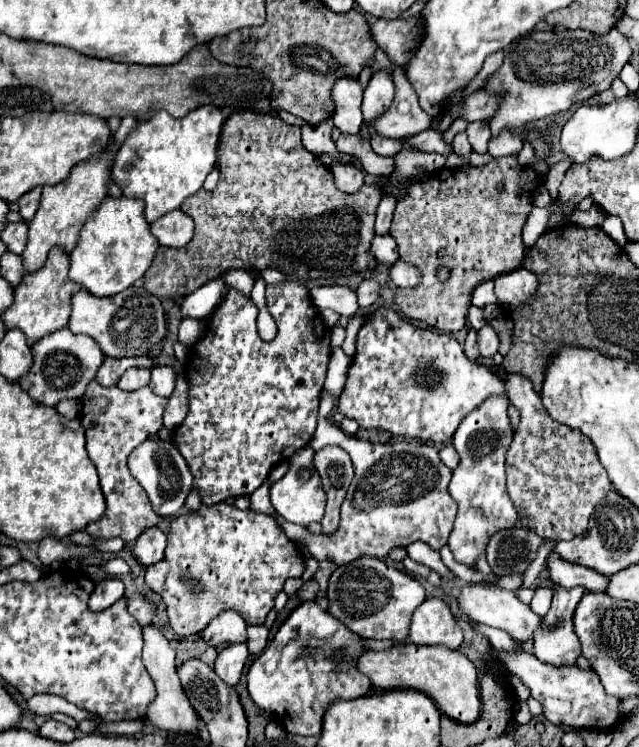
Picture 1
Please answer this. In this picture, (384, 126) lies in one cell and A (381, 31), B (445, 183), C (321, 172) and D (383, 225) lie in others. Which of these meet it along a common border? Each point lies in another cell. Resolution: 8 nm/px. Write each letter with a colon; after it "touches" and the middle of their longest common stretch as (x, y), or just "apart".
A: touches (398, 66)
B: apart
C: apart
D: apart

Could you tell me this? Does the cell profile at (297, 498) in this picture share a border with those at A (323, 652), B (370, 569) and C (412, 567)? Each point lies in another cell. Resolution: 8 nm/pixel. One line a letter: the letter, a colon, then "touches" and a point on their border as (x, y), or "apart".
A: apart
B: apart
C: apart

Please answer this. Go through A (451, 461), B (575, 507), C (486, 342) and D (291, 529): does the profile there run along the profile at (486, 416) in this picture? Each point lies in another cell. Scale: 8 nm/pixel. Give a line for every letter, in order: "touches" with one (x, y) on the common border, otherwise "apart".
A: touches (458, 454)
B: touches (506, 480)
C: apart
D: touches (456, 505)

